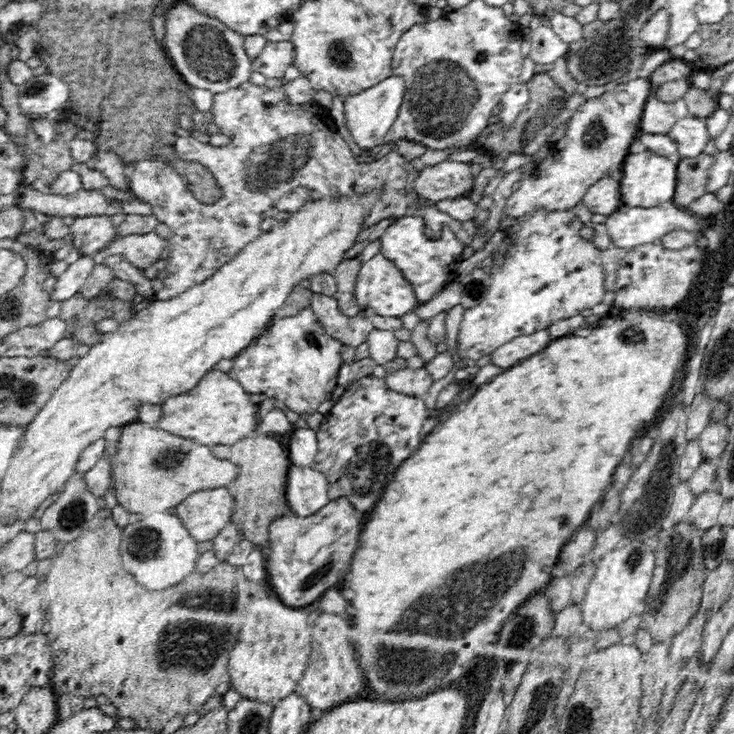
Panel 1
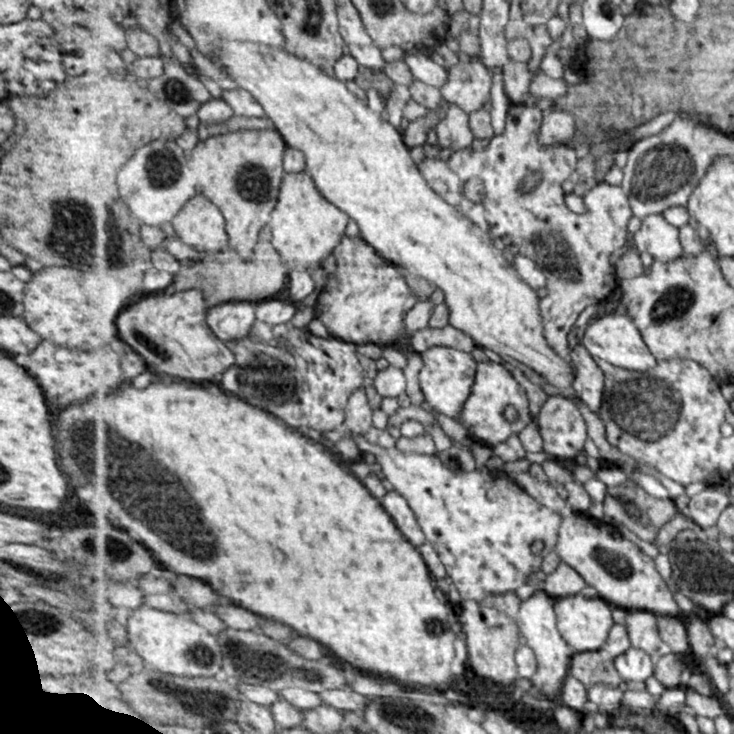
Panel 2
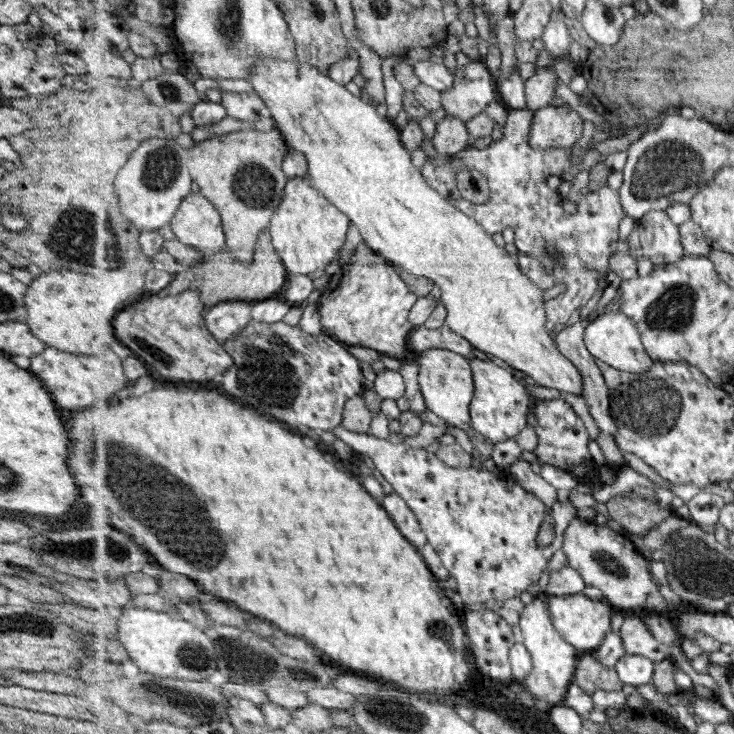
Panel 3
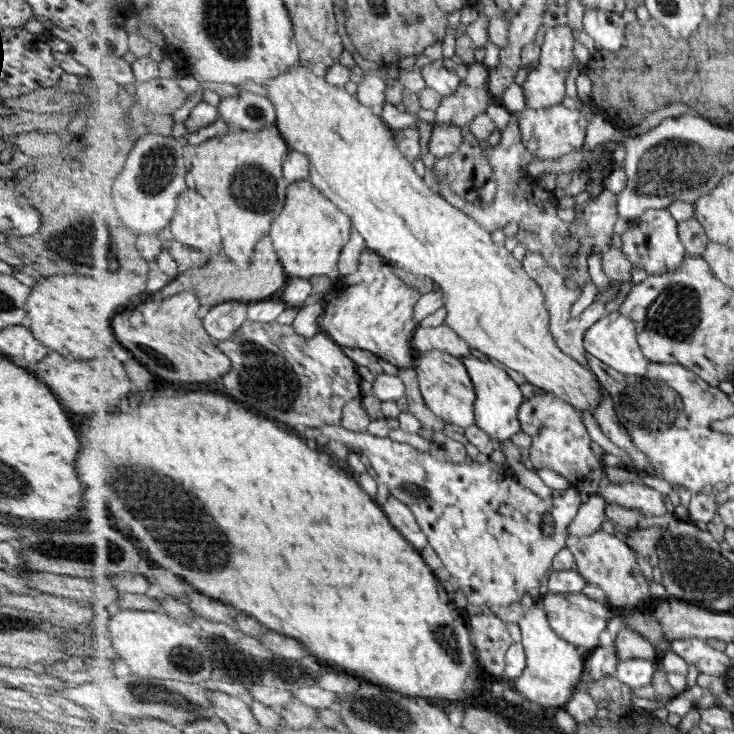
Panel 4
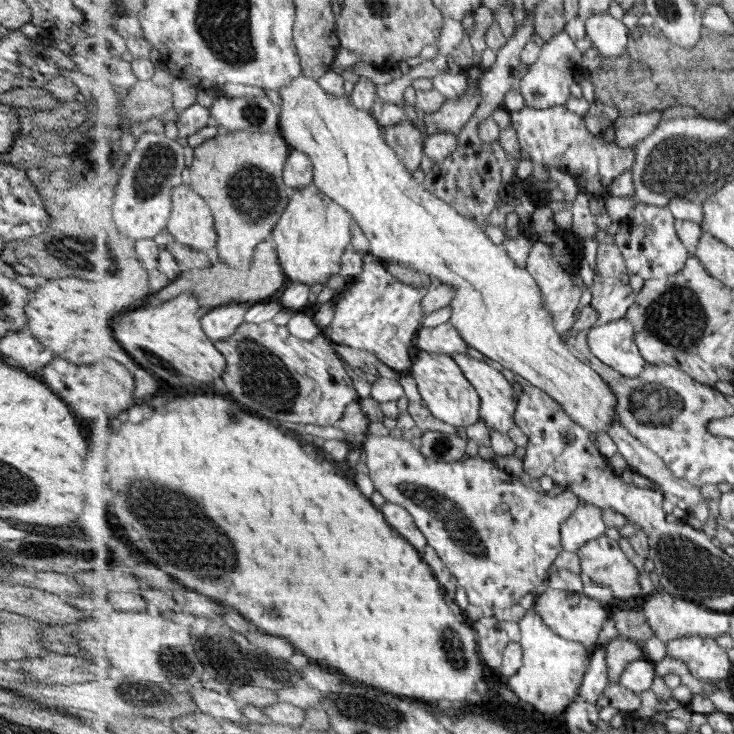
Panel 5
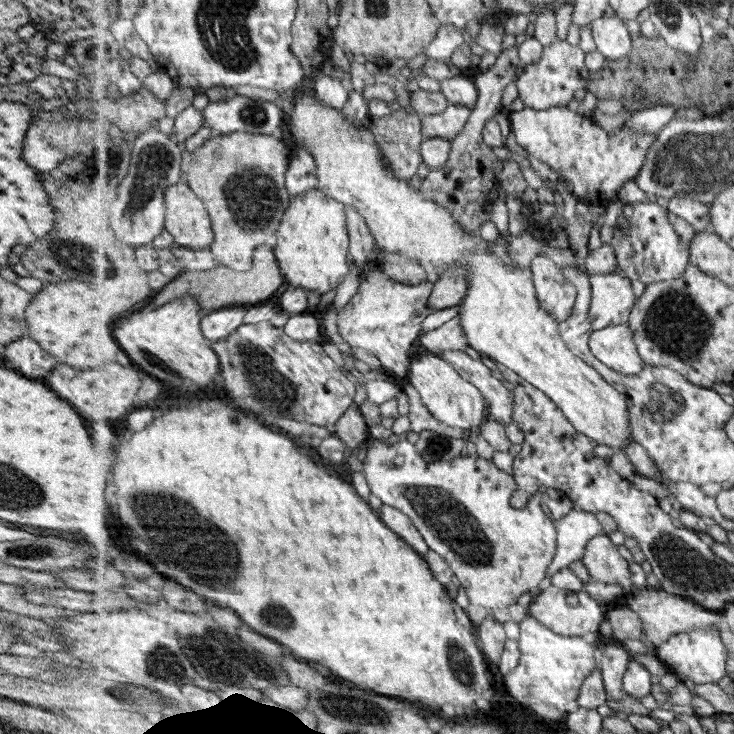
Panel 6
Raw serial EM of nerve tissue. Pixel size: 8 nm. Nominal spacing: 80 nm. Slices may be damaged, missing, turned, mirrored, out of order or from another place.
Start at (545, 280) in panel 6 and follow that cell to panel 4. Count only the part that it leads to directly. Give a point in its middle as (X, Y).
(560, 299)

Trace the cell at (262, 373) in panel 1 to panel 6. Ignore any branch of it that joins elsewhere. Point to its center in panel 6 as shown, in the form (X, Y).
(385, 316)

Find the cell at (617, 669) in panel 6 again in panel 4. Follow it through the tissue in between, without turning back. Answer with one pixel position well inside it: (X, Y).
(631, 644)

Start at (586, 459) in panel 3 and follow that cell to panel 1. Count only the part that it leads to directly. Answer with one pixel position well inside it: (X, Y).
(450, 178)

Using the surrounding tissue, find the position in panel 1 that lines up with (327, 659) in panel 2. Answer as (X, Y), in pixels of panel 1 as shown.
(652, 441)

